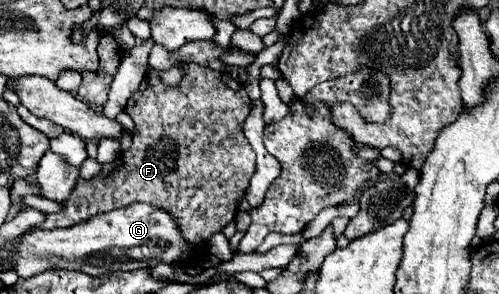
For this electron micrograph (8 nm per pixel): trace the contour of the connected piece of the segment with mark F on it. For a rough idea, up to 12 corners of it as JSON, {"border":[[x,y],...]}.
{"border":[[150,68],[130,150],[42,228],[146,202],[188,244],[234,220],[256,172],[244,84]]}

